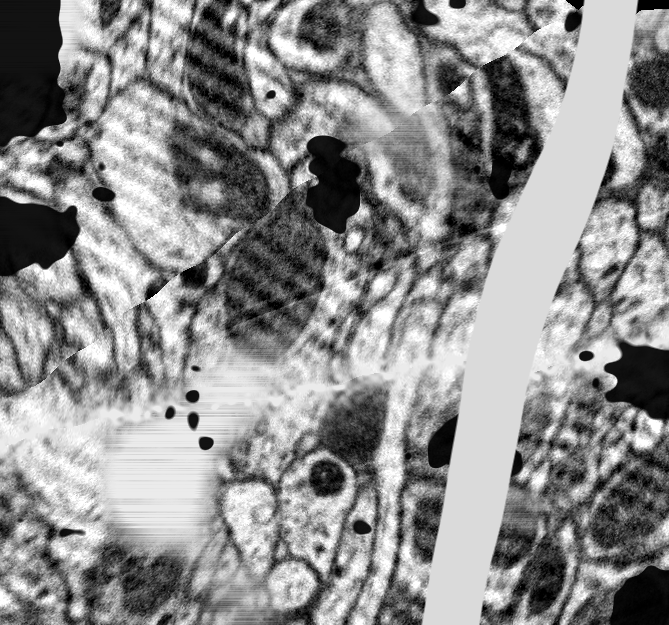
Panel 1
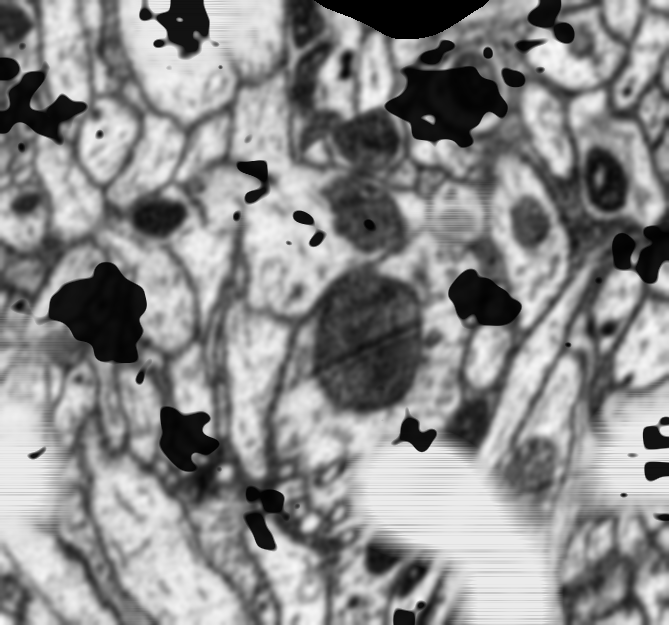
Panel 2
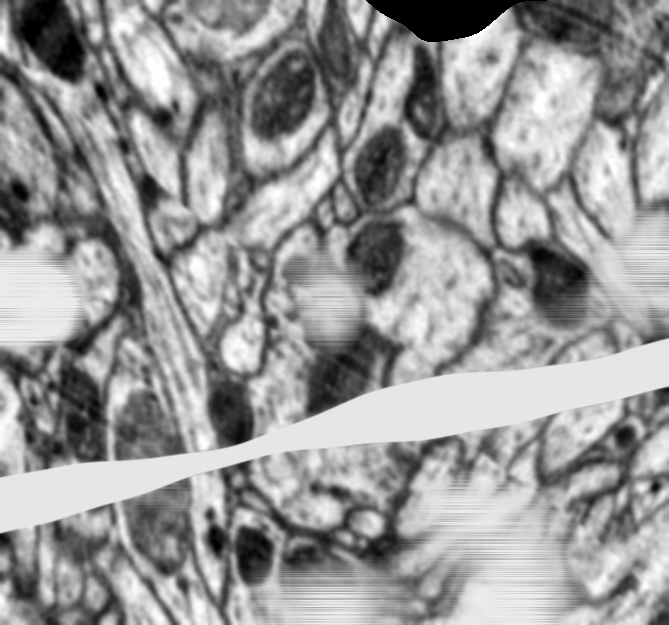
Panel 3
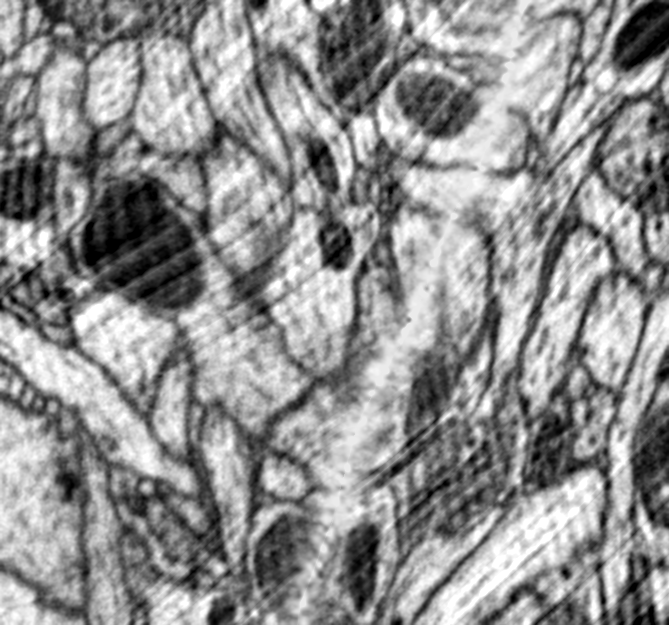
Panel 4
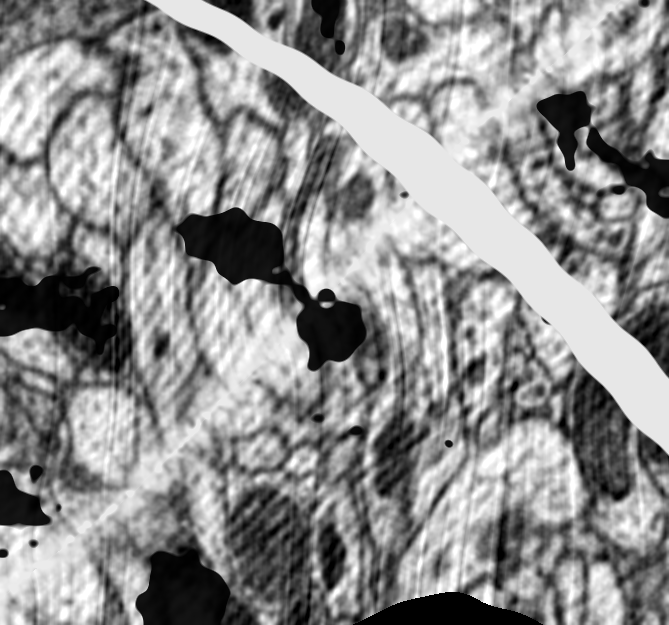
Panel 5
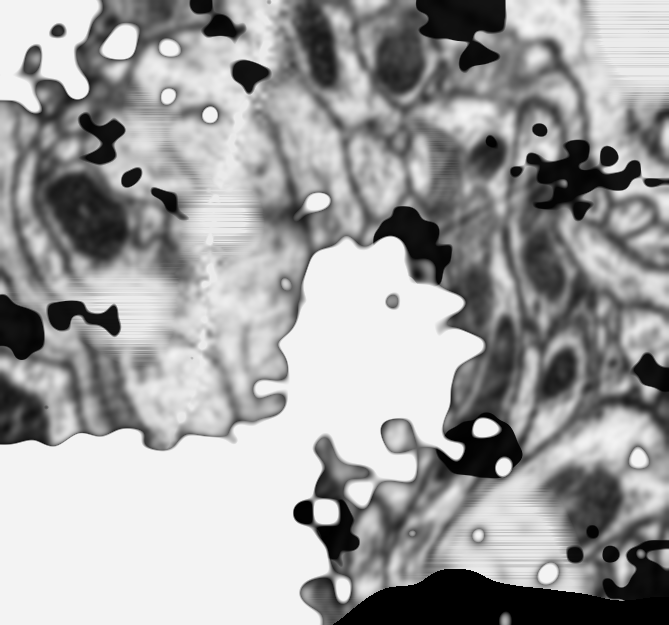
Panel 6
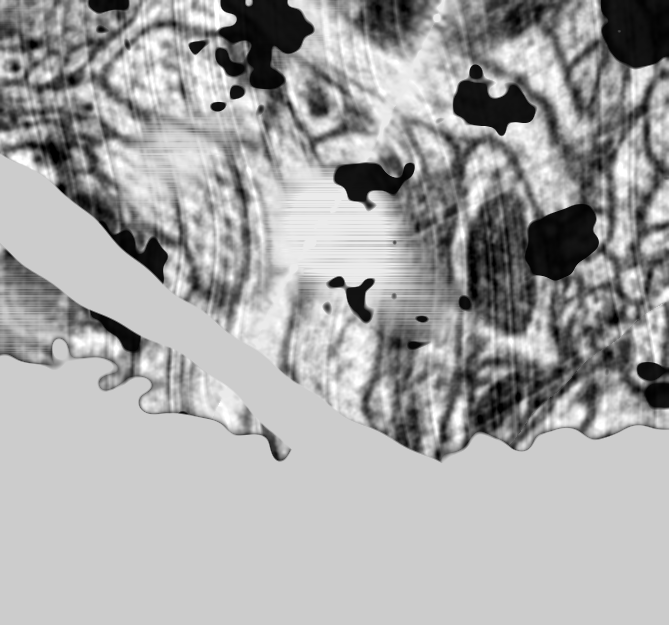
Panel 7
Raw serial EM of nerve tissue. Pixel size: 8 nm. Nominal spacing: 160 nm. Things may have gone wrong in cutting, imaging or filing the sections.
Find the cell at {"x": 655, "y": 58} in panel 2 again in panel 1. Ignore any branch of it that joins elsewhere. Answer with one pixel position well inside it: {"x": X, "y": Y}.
{"x": 553, "y": 10}

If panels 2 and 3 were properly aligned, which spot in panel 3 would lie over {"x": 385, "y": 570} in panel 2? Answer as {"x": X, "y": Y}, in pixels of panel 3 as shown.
{"x": 250, "y": 568}

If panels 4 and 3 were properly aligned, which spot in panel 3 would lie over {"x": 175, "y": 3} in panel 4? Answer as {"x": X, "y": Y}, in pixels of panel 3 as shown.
{"x": 531, "y": 55}

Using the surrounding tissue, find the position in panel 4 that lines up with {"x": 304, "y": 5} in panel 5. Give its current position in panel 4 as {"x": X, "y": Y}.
{"x": 336, "y": 40}

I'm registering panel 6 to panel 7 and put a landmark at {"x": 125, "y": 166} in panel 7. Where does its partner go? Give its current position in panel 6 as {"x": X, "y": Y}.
{"x": 156, "y": 174}

